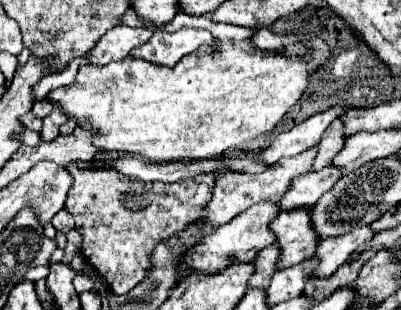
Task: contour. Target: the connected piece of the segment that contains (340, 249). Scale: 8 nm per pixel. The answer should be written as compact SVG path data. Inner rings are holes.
M370 225L356 227L354 231L342 235L342 237L330 237L318 243L318 251L314 251L312 257L316 257L320 263L312 271L312 275L318 279L324 279L326 275L334 275L342 263L348 261L348 257L366 241L374 237Z

